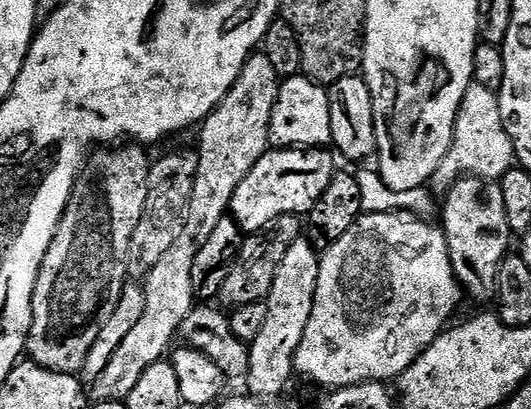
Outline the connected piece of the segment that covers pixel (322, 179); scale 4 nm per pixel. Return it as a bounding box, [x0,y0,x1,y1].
[230,148,337,234]

